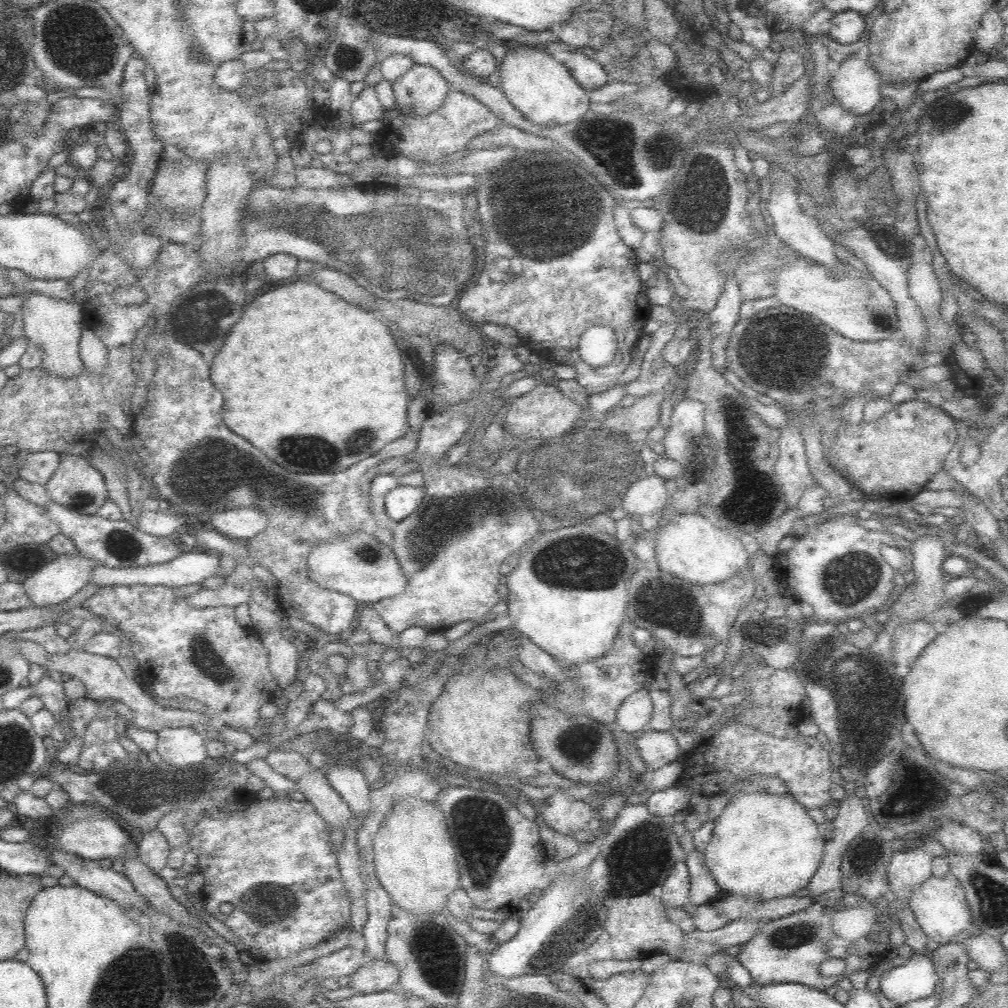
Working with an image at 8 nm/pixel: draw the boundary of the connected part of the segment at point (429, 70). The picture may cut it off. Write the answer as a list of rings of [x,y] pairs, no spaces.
[[[414,64],[392,84],[395,108],[406,117],[426,117],[438,111],[449,94],[448,82],[432,66]]]

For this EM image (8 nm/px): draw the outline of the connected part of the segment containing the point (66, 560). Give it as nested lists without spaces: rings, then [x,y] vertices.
[[[80,553],[75,556],[58,555],[56,560],[20,580],[32,605],[54,606],[67,602],[88,585],[94,568],[94,561]]]

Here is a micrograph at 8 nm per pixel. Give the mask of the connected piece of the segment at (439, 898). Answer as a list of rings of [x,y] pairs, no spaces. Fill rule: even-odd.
[[[404,797],[386,813],[373,838],[373,863],[380,884],[390,893],[393,904],[414,915],[441,912],[446,896],[459,886],[446,818],[434,802]]]

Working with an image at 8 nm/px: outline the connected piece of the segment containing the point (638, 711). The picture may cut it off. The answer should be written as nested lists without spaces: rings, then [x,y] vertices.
[[[642,687],[622,700],[617,708],[615,724],[624,732],[643,732],[650,722],[654,703],[649,689]]]

